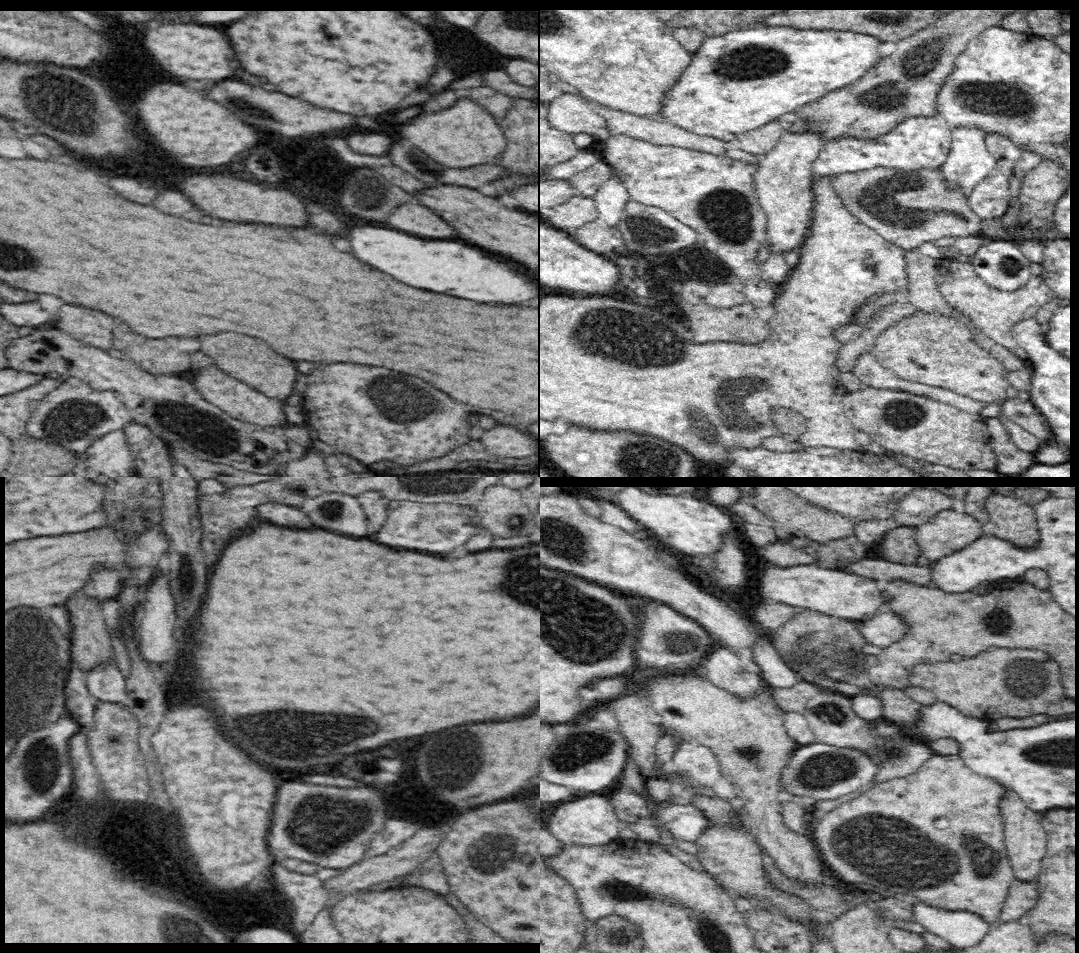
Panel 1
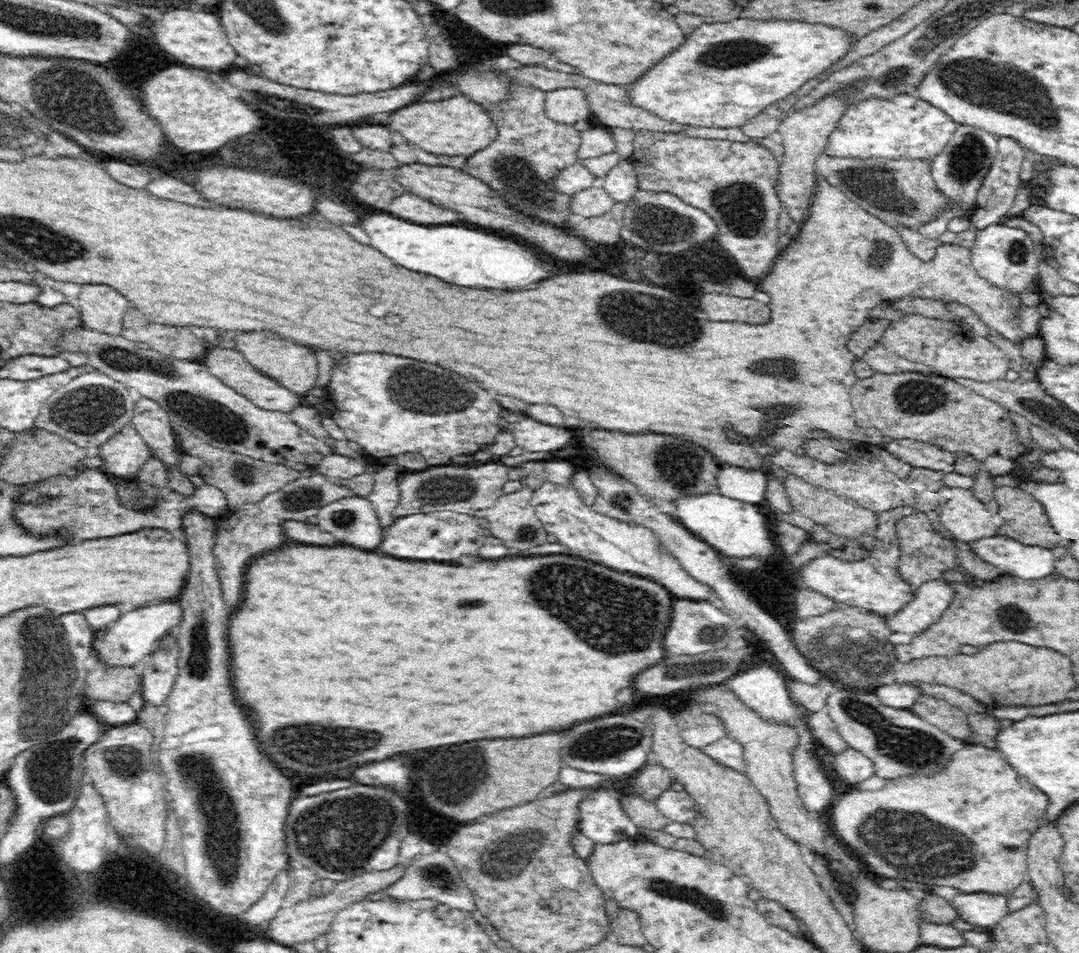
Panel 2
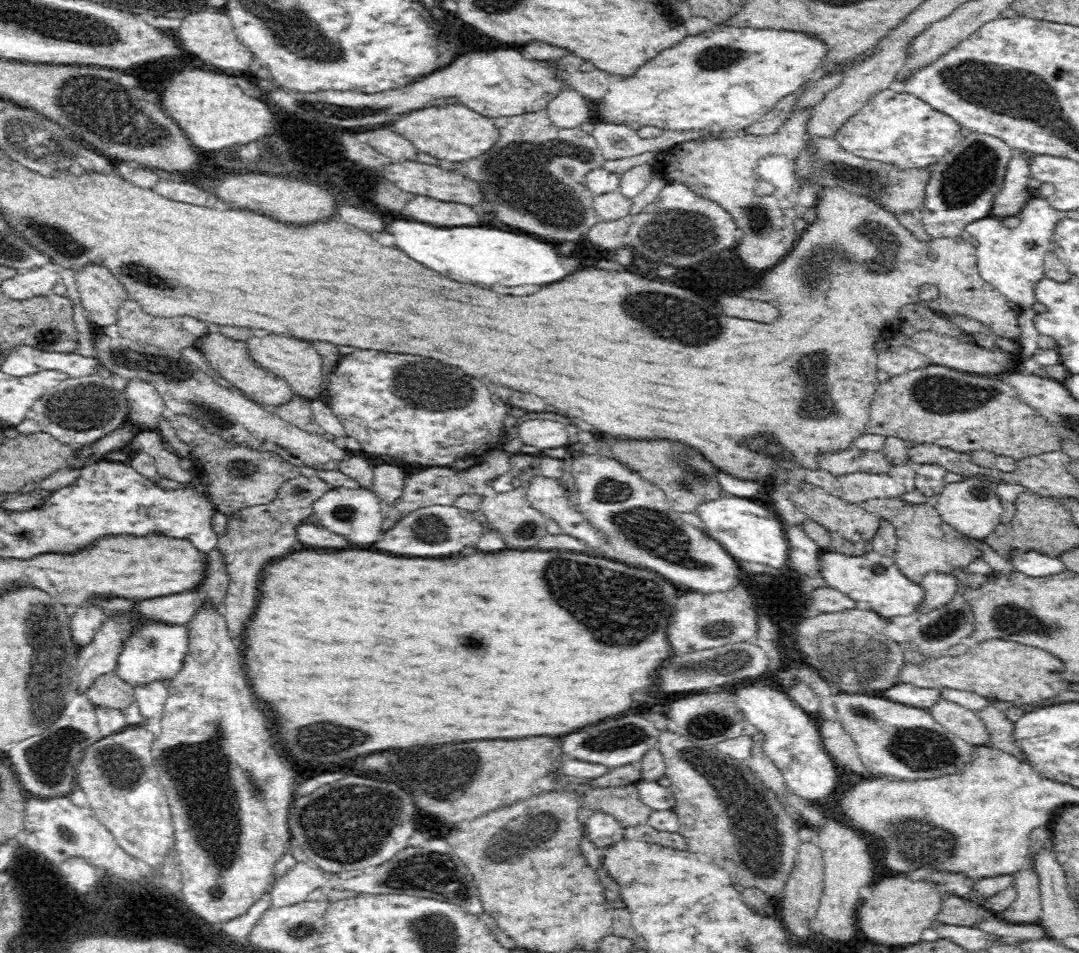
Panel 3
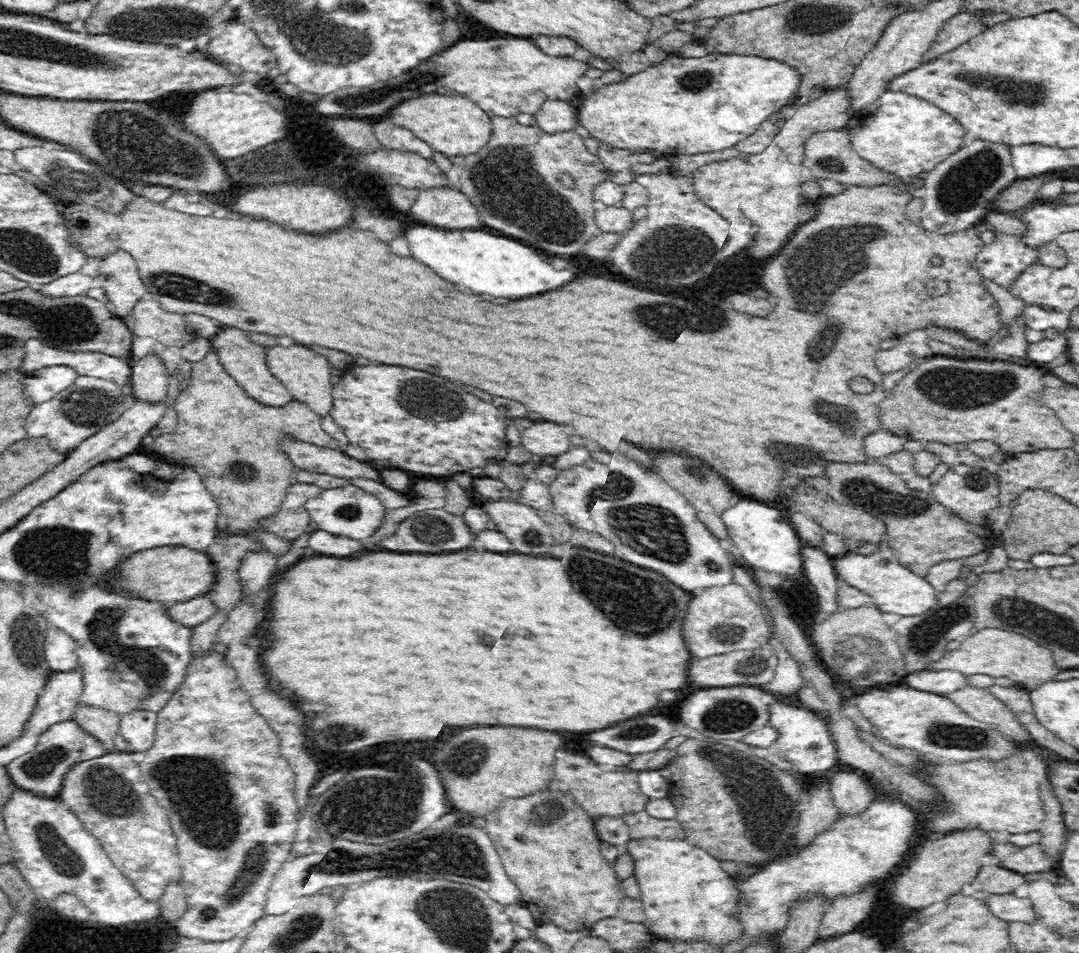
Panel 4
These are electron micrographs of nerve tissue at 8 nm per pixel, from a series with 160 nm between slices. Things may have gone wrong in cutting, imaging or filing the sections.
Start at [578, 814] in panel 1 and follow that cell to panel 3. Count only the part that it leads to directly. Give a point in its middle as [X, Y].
[602, 829]

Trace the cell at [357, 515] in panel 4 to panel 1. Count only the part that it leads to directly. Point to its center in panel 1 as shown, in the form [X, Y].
[343, 515]

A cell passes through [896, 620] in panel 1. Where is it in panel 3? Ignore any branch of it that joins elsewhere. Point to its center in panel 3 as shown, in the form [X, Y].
[939, 589]

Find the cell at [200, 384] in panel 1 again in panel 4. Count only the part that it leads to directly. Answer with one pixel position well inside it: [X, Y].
[245, 361]

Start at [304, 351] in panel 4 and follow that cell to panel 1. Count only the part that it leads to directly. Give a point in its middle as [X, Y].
[249, 360]

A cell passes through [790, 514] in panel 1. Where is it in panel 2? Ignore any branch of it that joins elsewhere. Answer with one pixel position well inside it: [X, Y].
[843, 518]

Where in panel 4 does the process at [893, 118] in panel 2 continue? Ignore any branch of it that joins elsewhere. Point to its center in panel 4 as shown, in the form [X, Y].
[910, 138]

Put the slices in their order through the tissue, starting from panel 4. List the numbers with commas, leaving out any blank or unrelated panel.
4, 3, 2, 1

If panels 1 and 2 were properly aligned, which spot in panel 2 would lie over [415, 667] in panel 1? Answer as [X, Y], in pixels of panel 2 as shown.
[419, 680]

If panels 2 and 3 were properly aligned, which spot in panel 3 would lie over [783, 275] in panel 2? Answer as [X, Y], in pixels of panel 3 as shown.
[791, 278]

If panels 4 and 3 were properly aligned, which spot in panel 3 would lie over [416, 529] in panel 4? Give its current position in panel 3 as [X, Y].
[418, 528]

